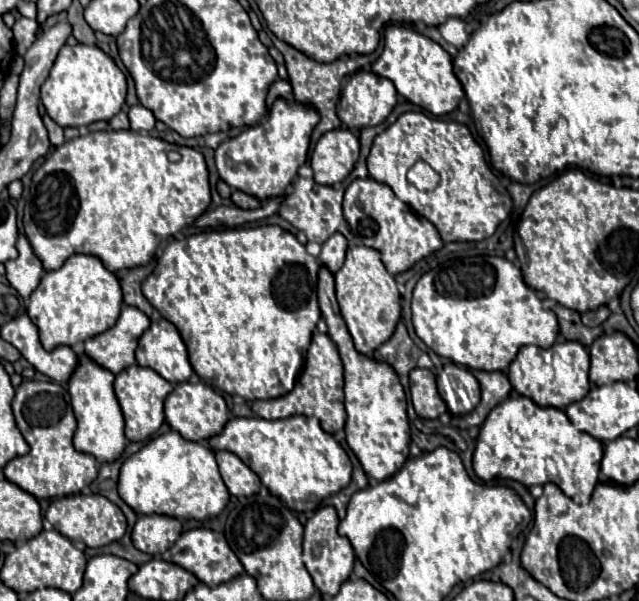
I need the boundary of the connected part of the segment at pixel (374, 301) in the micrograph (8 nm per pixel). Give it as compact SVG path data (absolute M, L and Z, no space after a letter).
M359 245L347 251L343 267L335 273L335 293L341 309L341 317L347 323L347 329L355 341L355 349L367 357L391 339L395 325L401 317L401 297L393 275L383 267L381 255L377 249Z

